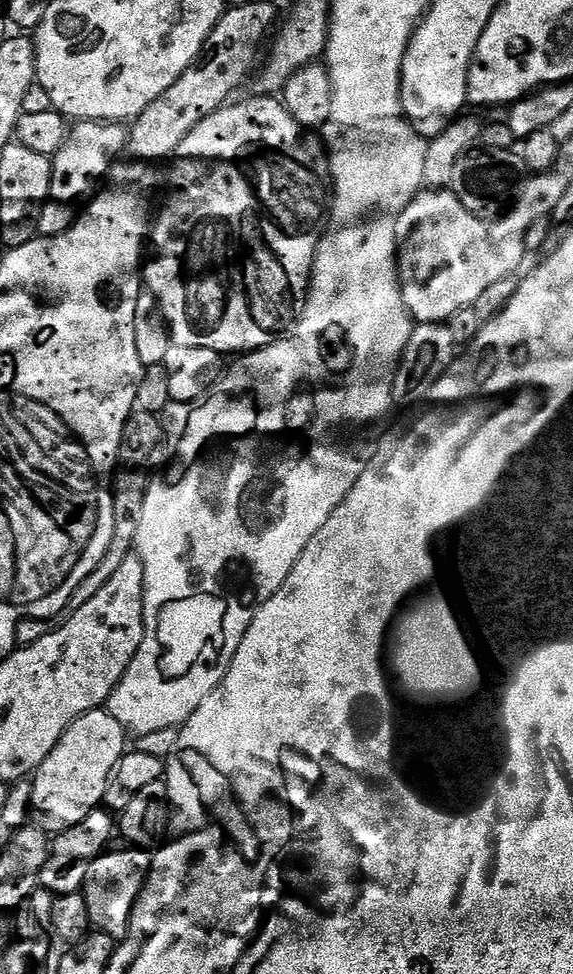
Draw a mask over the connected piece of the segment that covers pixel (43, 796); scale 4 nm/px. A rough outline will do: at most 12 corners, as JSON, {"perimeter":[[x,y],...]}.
{"perimeter":[[106,710],[82,714],[31,777],[49,834],[103,805],[126,751]]}

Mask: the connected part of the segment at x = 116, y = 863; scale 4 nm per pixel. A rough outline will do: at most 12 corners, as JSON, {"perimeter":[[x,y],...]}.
{"perimeter":[[113,847],[88,867],[82,889],[97,933],[128,935],[150,856]]}

